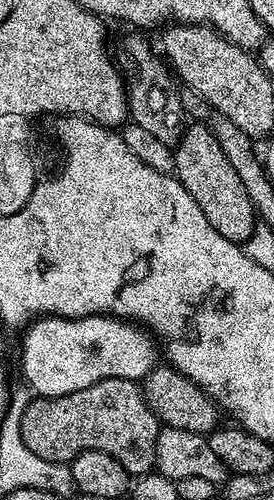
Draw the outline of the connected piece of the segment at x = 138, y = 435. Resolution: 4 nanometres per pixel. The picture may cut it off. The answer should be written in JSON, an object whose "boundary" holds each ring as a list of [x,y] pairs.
{"boundary":[[[132,378],[100,380],[68,396],[35,397],[27,401],[22,417],[24,444],[28,444],[36,456],[68,464],[80,456],[80,452],[108,452],[108,456],[120,460],[132,476],[149,474],[155,469],[159,429],[158,417],[148,408],[141,385]]]}

